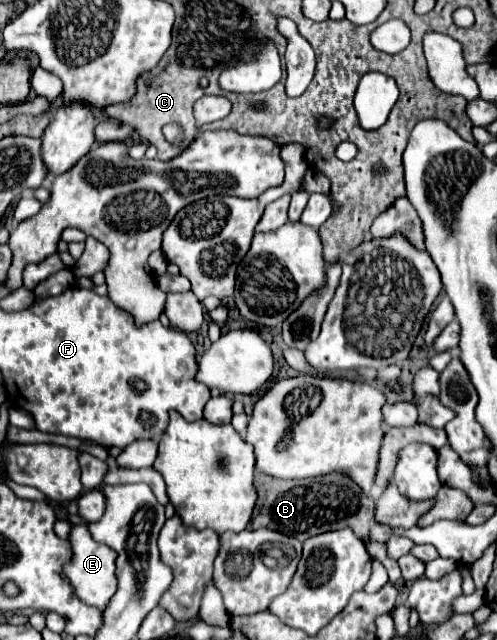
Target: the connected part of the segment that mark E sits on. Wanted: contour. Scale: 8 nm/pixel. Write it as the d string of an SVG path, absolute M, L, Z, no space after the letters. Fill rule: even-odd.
M76 525L70 533L70 543L72 543L72 563L68 563L64 567L66 577L70 579L76 595L90 607L96 607L100 611L104 611L104 607L108 605L108 601L112 599L112 595L118 589L118 581L116 581L116 551L112 551L108 545L104 543L96 543L88 531L86 525Z

